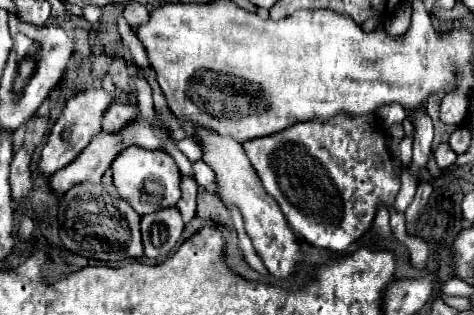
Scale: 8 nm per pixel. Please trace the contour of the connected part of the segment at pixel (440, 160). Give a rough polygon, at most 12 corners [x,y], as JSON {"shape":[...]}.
{"shape":[[448,143],[438,145],[434,151],[438,167],[450,167],[456,153]]}

